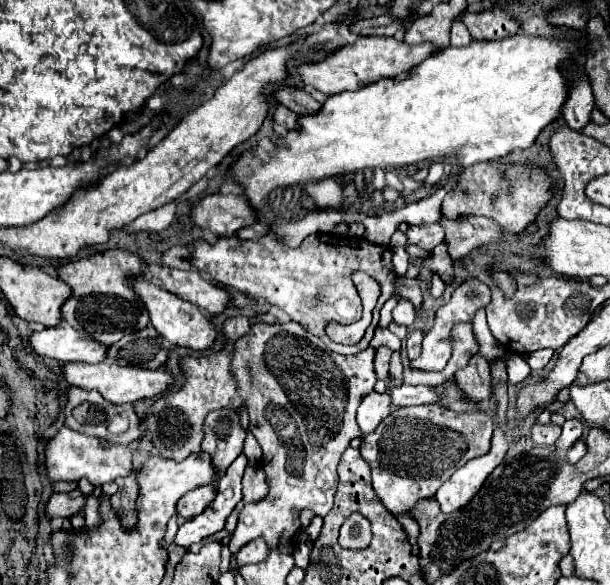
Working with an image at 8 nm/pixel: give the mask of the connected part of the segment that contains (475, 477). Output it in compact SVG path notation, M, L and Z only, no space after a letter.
M493 434L491 450L485 456L479 456L475 460L469 460L465 466L461 466L447 482L441 484L437 490L437 500L441 504L443 512L453 512L457 508L463 508L483 486L485 478L493 472L495 466L501 464L507 452L507 434Z

